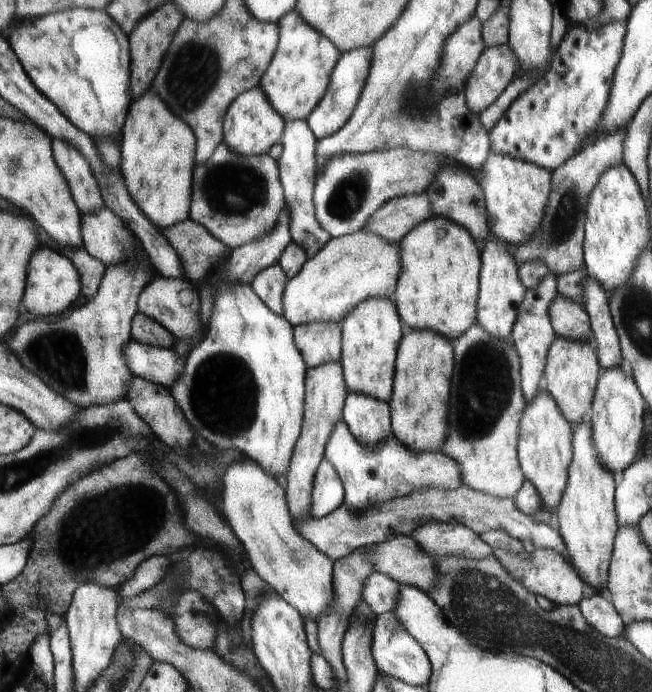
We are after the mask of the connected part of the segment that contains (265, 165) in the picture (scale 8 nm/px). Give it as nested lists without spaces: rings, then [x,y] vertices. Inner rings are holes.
[[[226,143],[216,148],[213,156],[202,163],[196,163],[194,174],[194,198],[191,206],[190,218],[209,231],[220,242],[236,249],[256,241],[270,233],[285,210],[286,191],[283,189],[279,174],[279,163],[269,154],[258,156],[242,156],[229,149]]]

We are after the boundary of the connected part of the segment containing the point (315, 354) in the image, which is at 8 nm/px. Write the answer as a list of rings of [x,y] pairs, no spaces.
[[[318,321],[296,325],[294,337],[308,367],[341,361],[343,354],[340,322]]]

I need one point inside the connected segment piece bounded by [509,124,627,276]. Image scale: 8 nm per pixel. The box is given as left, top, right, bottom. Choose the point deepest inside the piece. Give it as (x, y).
(559, 244)

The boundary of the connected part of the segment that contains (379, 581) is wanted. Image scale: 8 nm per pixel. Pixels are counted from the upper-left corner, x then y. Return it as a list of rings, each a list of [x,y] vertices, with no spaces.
[[[374,573],[366,578],[363,600],[375,610],[377,616],[396,611],[401,596],[401,583],[384,573]]]

